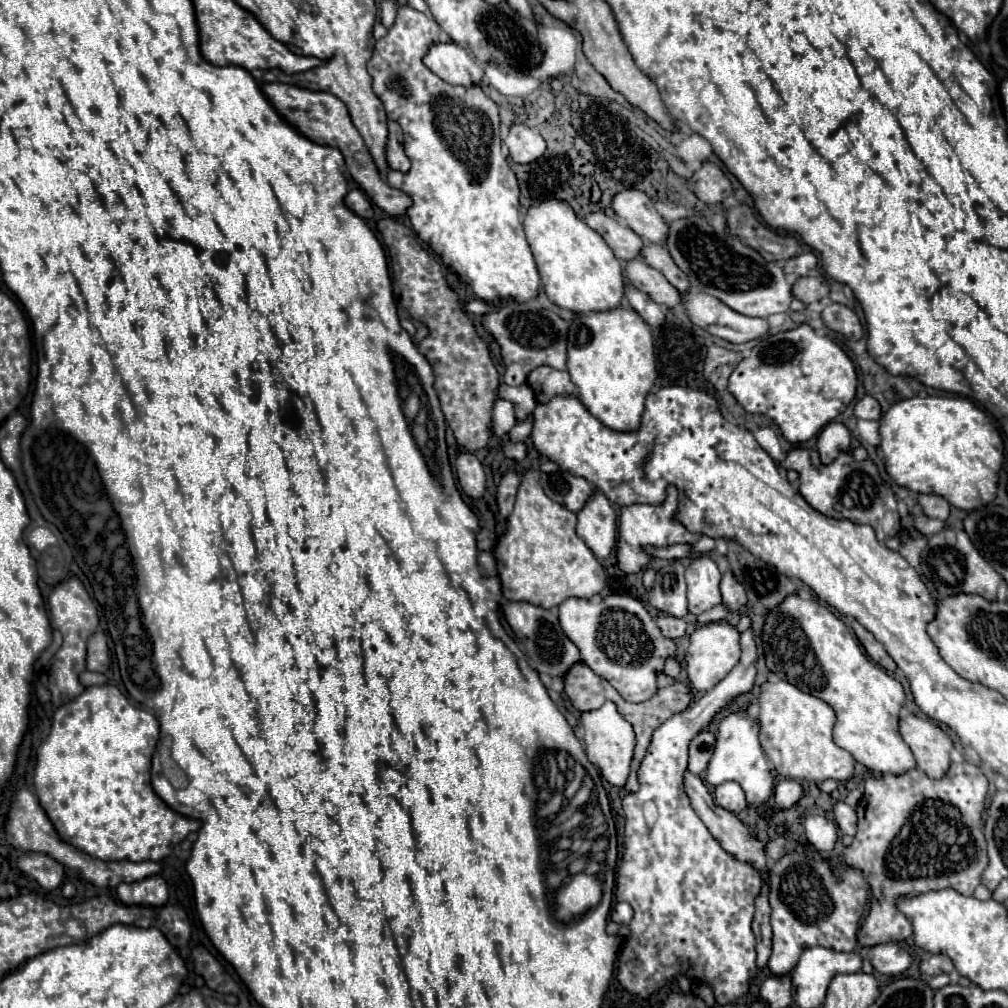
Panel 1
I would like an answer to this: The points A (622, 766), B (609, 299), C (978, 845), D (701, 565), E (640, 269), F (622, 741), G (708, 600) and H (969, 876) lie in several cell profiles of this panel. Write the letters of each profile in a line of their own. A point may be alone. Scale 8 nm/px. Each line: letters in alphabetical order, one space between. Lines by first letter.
A F
B
C H
D G
E

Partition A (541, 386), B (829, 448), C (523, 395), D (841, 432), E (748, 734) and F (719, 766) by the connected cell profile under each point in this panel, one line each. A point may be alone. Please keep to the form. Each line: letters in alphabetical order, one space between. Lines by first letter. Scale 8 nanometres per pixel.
A
B D
C
E F

